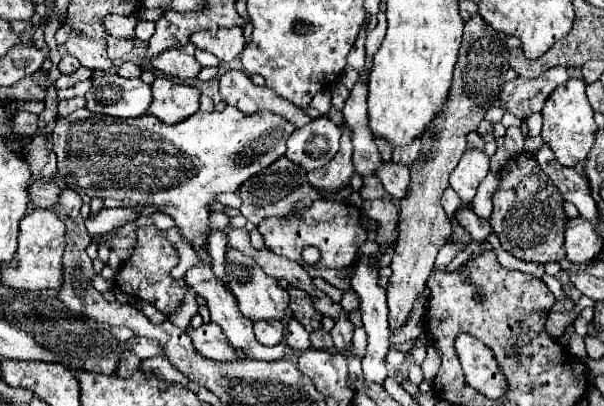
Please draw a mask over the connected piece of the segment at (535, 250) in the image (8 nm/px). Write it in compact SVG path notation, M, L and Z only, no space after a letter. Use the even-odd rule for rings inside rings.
M522 152L506 162L506 166L500 170L500 184L496 194L492 196L492 216L490 224L494 232L500 238L500 244L506 252L520 260L530 260L530 262L560 262L564 258L564 228L566 228L566 214L564 214L564 198L560 190L552 184L552 180L538 168L536 158L530 152Z

